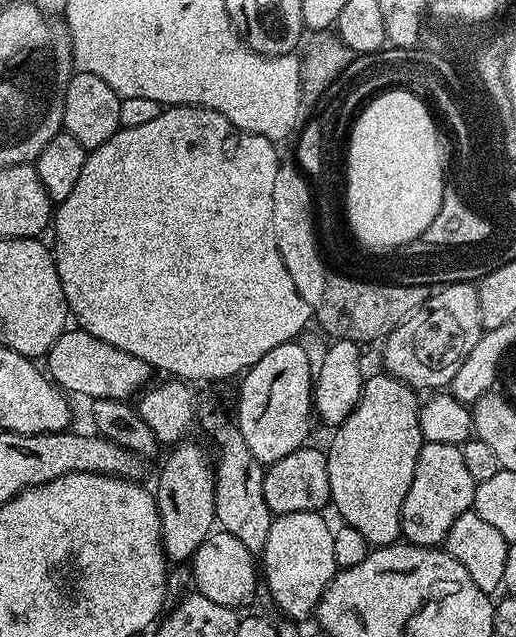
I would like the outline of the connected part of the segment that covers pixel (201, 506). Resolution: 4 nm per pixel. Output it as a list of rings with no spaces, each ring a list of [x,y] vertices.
[[[182,440],[170,449],[155,485],[161,546],[166,559],[175,564],[190,561],[199,544],[215,530],[215,462],[210,451],[208,454],[199,443],[189,441]]]

